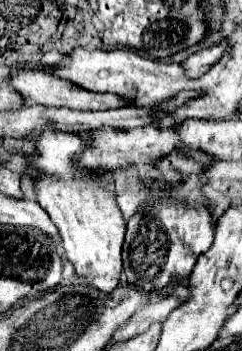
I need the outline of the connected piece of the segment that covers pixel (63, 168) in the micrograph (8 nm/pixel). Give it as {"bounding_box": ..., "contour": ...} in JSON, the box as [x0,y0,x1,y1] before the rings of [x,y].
{"bounding_box":[23,124,125,292],"contour":[[[49,124],[29,140],[35,142],[35,152],[23,154],[23,158],[35,172],[27,176],[33,182],[37,202],[59,228],[65,256],[73,262],[77,274],[87,278],[87,284],[97,286],[103,292],[111,292],[119,284],[121,276],[121,246],[125,236],[125,222],[115,204],[115,192],[103,182],[107,172],[77,168],[75,158],[79,158],[89,148],[87,138],[83,138],[81,134],[65,132]]]}

